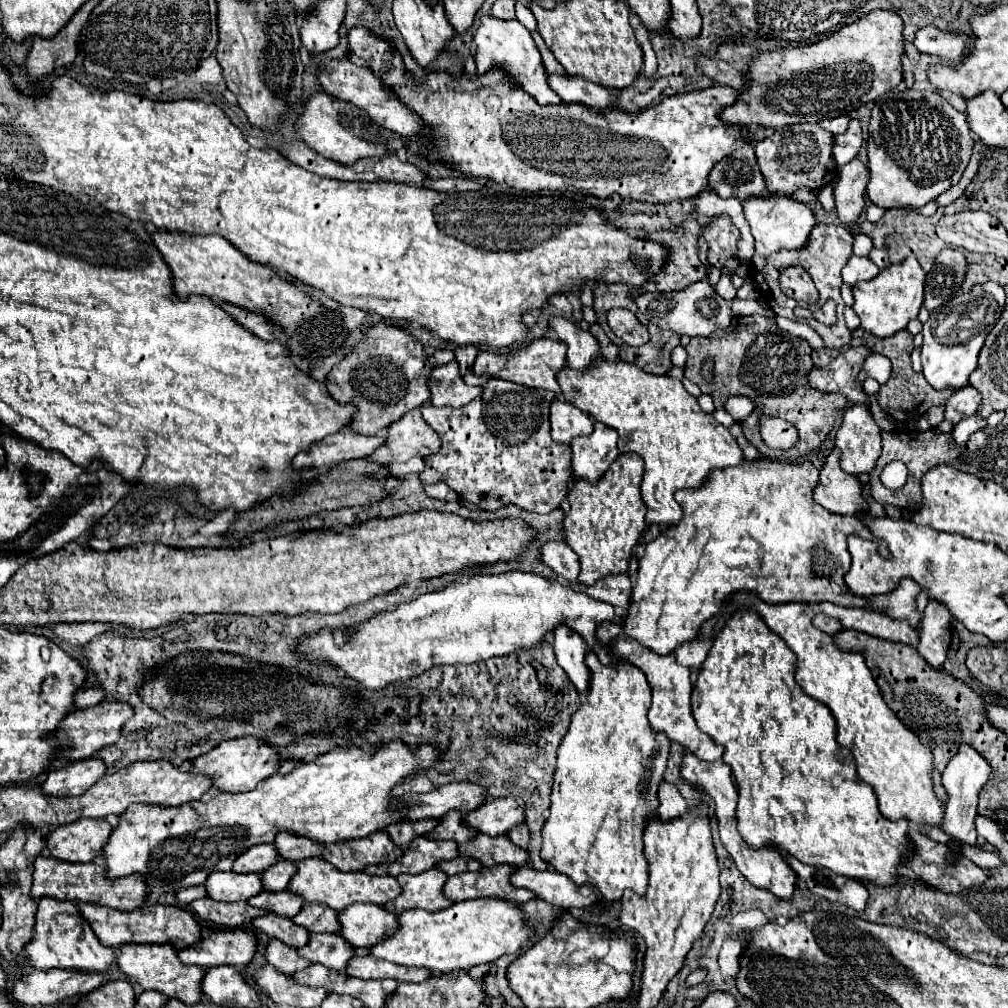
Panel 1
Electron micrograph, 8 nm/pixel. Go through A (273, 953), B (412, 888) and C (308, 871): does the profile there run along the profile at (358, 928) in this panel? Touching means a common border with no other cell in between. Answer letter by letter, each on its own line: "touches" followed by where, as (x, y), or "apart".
A: apart
B: touches (390, 910)
C: touches (361, 902)

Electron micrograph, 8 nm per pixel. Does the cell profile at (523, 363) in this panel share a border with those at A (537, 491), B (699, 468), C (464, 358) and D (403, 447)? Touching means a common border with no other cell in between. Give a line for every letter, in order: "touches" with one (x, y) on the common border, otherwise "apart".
A: touches (524, 385)
B: touches (558, 382)
C: touches (474, 360)
D: apart

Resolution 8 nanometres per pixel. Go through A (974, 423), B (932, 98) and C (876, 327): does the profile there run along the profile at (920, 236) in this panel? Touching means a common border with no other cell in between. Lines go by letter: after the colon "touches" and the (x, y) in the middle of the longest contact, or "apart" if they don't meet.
A: apart
B: touches (894, 208)
C: touches (914, 257)

